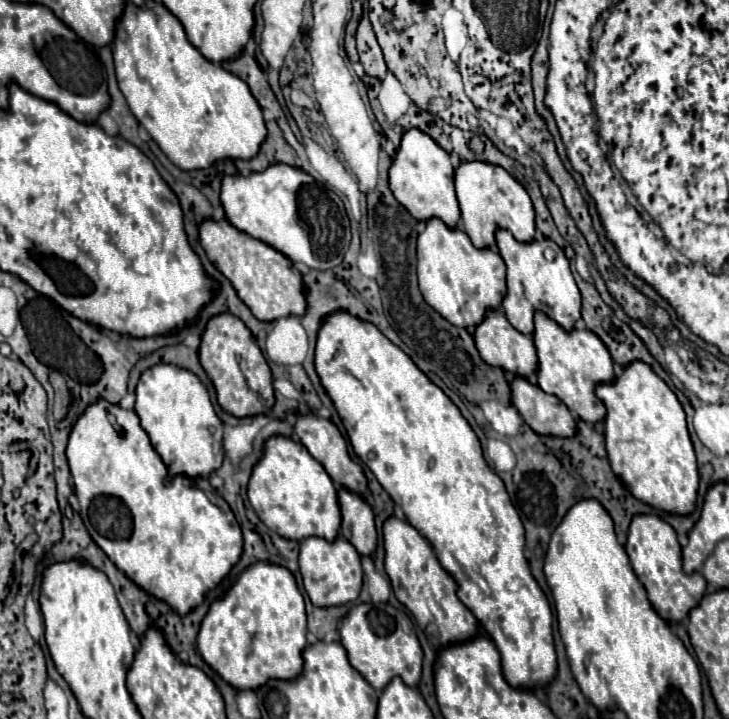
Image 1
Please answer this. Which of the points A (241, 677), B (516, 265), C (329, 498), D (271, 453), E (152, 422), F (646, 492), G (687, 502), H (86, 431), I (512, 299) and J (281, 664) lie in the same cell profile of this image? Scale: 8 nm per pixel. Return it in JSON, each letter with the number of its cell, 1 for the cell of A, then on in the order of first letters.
{"A":1,"B":2,"C":3,"D":3,"E":4,"F":5,"G":5,"H":6,"I":2,"J":1}

